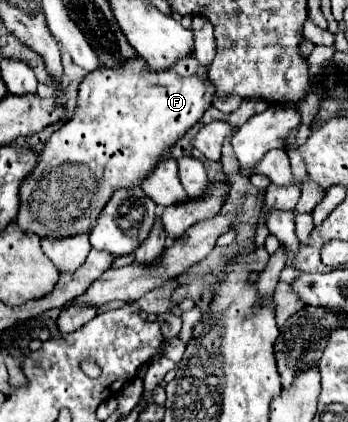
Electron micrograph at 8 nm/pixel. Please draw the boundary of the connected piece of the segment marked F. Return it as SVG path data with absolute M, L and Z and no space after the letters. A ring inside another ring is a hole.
M196 57L180 59L168 71L148 71L144 59L128 59L124 67L98 67L88 73L78 91L78 105L72 115L44 145L40 163L20 189L20 211L16 223L28 233L40 237L68 237L88 233L96 223L98 213L108 203L112 193L120 187L140 185L168 149L196 125L204 111L212 105L216 89L208 79L208 67L198 63Z

